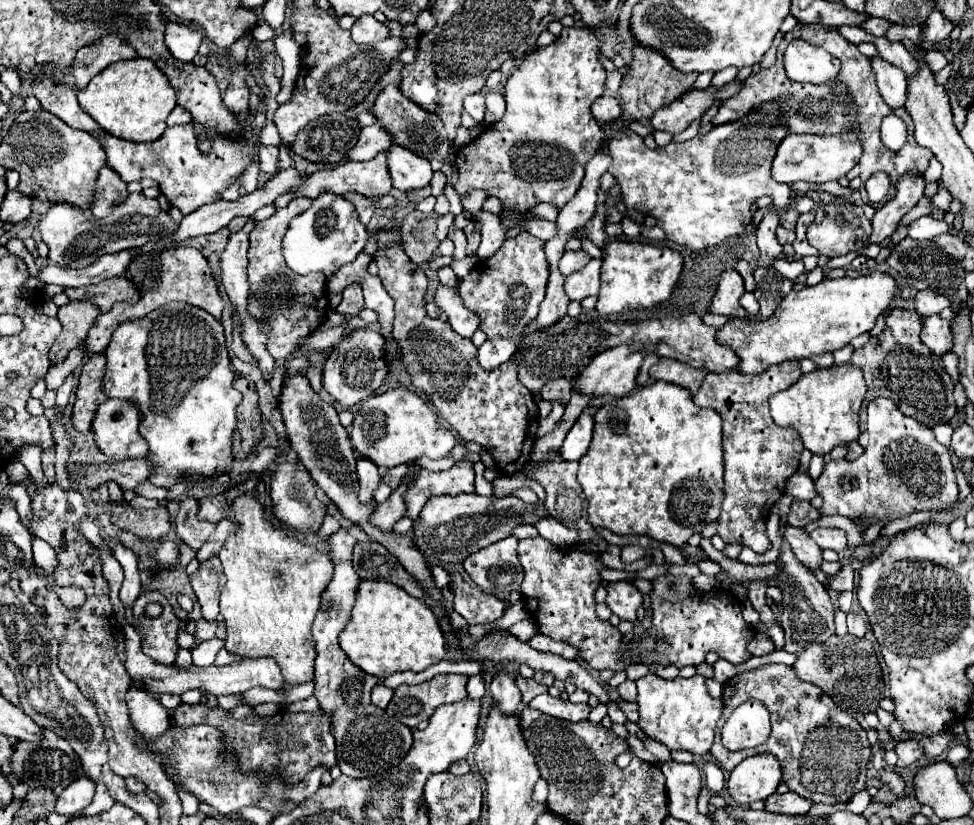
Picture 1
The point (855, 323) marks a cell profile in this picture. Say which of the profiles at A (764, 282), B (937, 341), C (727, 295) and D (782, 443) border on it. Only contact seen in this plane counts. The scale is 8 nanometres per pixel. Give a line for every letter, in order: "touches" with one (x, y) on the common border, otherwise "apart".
A: touches (775, 308)
B: apart
C: touches (741, 318)
D: touches (767, 368)

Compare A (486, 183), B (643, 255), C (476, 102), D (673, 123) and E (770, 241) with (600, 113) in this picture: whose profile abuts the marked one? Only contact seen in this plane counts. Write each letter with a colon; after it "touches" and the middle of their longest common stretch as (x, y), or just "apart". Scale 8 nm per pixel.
A: touches (591, 106)
B: apart
C: apart
D: apart
E: apart

